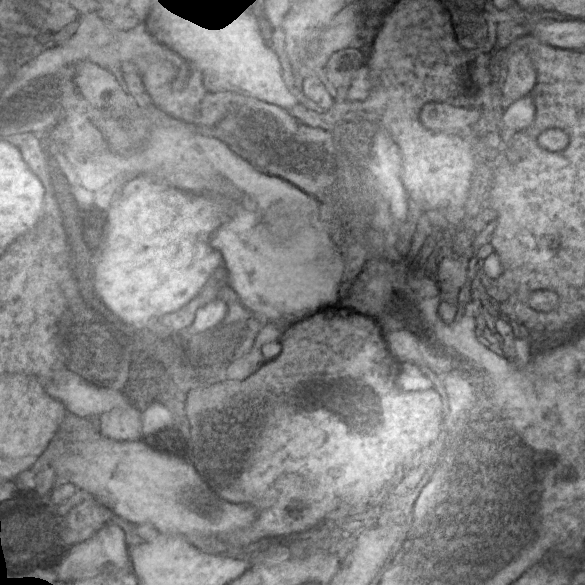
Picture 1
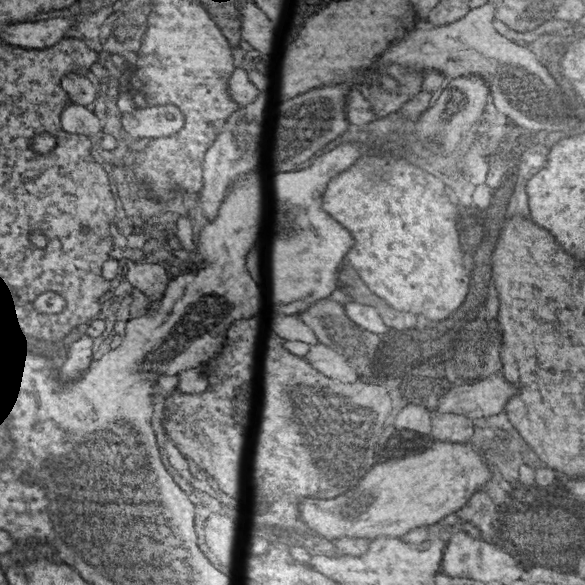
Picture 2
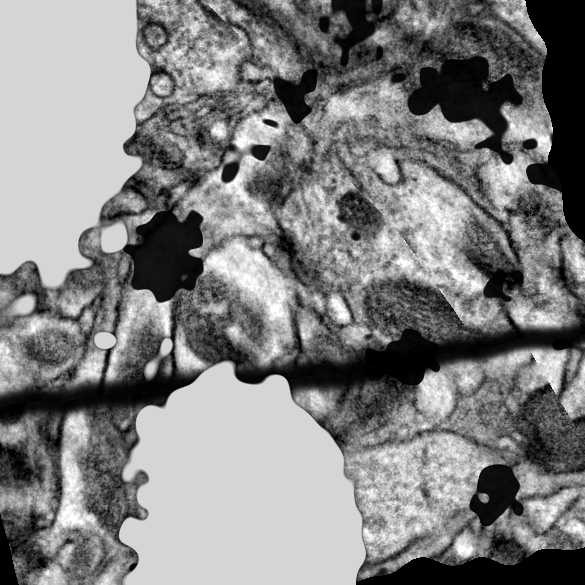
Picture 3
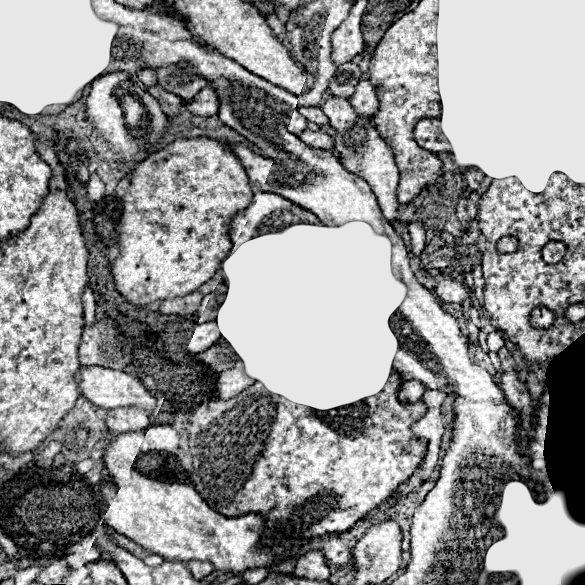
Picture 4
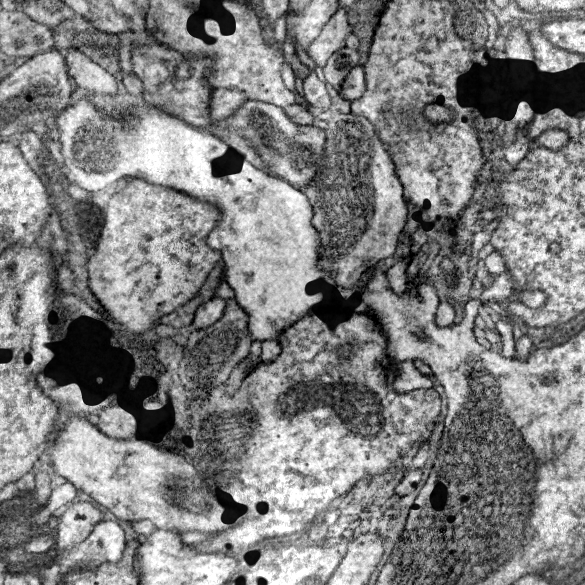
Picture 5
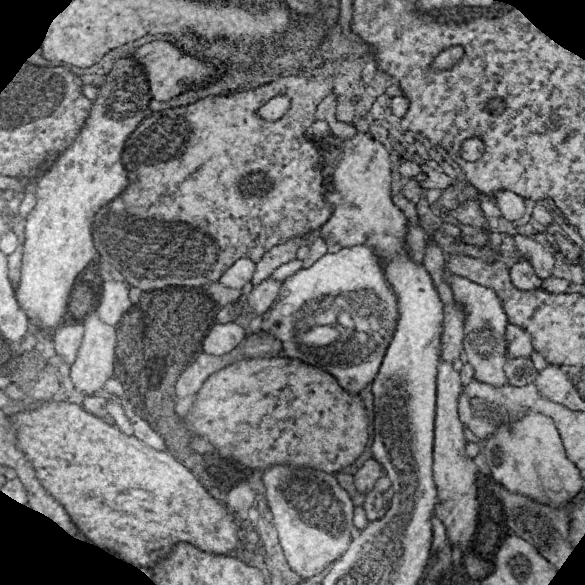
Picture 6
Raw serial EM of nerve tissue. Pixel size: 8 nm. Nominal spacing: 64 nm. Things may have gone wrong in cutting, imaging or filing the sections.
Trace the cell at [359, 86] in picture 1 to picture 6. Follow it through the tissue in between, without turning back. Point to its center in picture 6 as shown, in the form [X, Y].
[519, 342]

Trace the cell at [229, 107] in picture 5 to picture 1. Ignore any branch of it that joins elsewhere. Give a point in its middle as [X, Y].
[211, 112]

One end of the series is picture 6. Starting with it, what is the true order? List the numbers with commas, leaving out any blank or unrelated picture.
6, 3, 4, 2, 1, 5

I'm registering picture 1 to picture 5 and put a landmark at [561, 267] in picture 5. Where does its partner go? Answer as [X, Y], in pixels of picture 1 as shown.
[561, 267]

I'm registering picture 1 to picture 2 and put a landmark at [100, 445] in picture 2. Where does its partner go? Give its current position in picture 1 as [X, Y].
[500, 443]

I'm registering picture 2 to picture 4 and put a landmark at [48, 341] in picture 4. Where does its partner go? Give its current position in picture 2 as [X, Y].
[529, 355]

